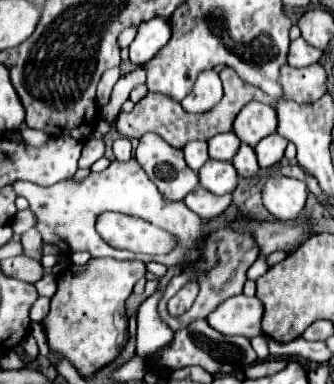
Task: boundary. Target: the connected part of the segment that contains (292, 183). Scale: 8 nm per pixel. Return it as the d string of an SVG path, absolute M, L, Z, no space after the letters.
M272 175L262 187L262 203L278 221L294 221L306 203L306 183L284 175Z

